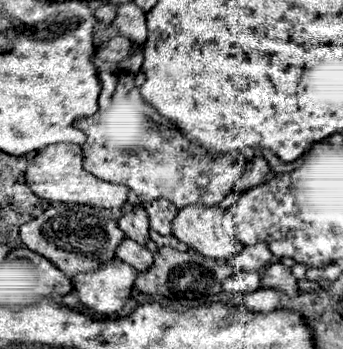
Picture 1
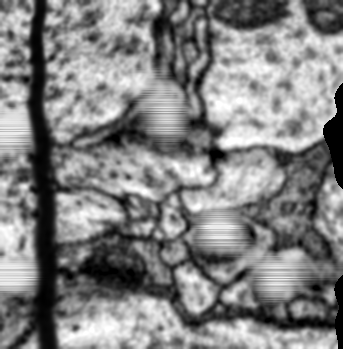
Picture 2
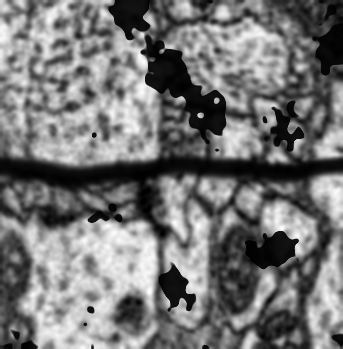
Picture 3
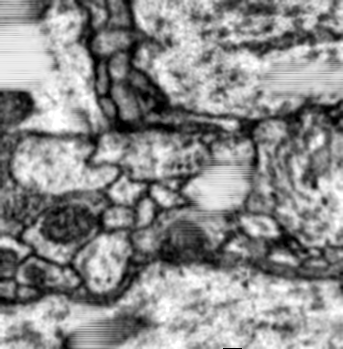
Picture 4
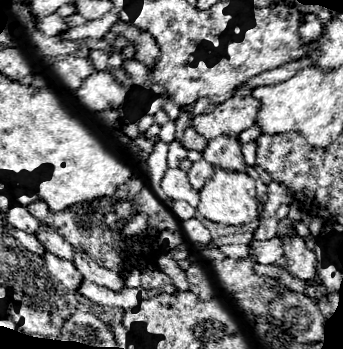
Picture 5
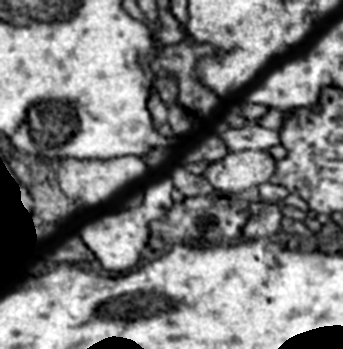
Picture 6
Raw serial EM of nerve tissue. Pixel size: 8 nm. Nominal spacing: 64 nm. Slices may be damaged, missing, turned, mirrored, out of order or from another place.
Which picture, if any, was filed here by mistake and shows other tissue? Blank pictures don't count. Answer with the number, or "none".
5

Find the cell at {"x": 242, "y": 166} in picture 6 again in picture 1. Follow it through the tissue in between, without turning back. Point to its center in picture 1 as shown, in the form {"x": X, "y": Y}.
{"x": 201, "y": 230}

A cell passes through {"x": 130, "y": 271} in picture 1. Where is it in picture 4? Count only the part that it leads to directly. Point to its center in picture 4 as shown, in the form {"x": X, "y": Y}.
{"x": 104, "y": 261}

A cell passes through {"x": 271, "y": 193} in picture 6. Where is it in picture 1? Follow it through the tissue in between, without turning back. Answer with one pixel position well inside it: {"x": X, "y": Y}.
{"x": 255, "y": 258}

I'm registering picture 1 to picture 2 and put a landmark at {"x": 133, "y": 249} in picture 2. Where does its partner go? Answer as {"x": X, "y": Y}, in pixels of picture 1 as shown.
{"x": 178, "y": 259}

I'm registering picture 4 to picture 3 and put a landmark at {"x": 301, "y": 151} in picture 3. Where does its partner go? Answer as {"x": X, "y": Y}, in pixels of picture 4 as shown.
{"x": 233, "y": 256}

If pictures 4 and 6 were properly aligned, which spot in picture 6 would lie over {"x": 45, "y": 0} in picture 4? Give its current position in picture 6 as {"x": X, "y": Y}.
{"x": 84, "y": 2}

